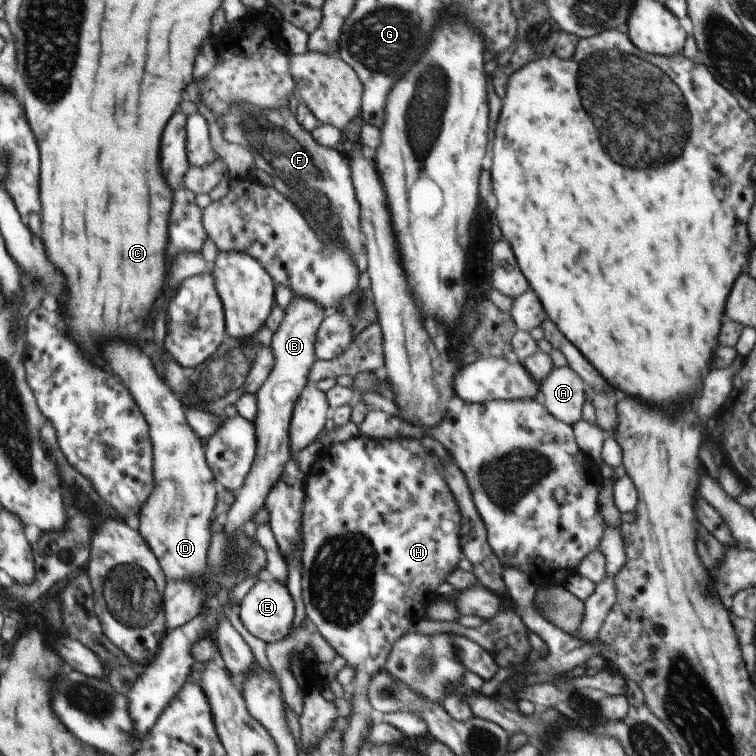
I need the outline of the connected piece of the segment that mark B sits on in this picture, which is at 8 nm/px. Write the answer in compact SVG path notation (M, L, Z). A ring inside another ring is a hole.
M294 296L294 300L284 311L280 328L273 334L271 349L274 354L274 368L255 394L257 415L253 423L256 430L256 452L250 472L244 479L244 486L235 495L234 502L227 512L223 530L228 534L236 534L238 530L243 530L244 524L256 512L262 510L270 488L274 488L274 484L284 473L284 464L292 457L289 430L294 404L306 388L310 368L316 362L316 337L326 314L320 304L314 304L312 300L306 300L302 296Z

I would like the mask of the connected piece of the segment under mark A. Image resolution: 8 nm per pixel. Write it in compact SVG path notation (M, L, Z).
M568 365L554 367L539 384L539 397L554 418L573 425L582 420L582 406L587 399L585 386Z

